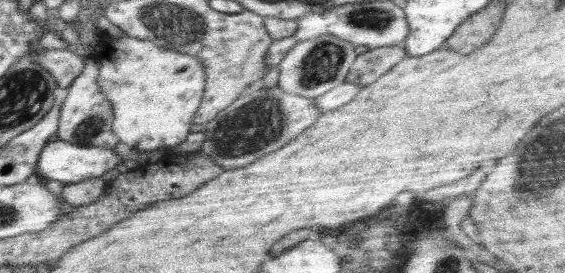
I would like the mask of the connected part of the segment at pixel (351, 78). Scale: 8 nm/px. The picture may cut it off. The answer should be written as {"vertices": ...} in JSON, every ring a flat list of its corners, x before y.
{"vertices":[[402,46,370,49,355,58,344,81,360,84,364,88,386,74,390,68,394,69,406,56]]}

